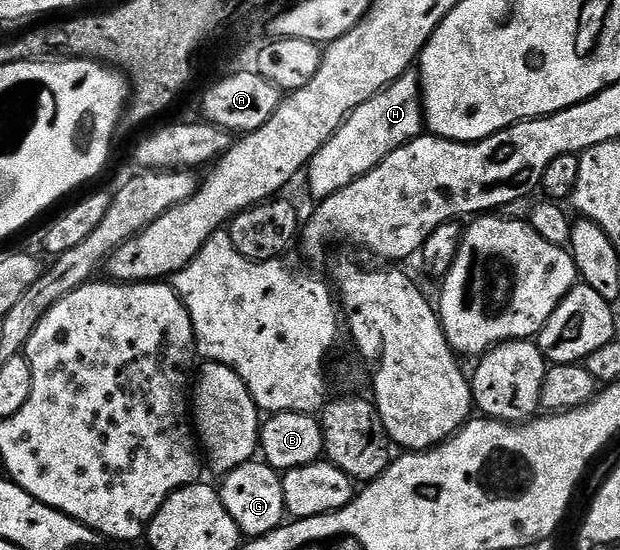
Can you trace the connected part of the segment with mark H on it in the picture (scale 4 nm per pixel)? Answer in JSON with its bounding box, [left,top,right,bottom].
[307,73,426,201]

